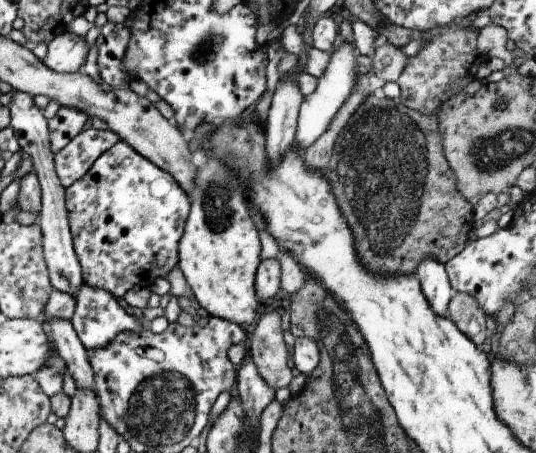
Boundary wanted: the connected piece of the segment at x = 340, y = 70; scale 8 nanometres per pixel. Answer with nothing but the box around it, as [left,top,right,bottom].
[293,40,357,152]

